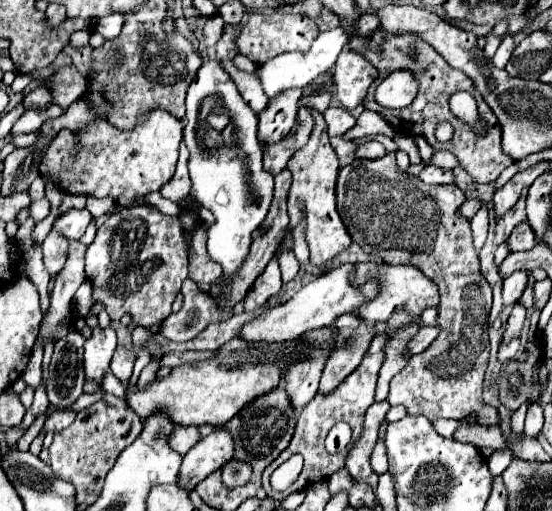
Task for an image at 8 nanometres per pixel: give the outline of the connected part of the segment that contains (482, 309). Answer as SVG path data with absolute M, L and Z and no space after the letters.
M387 153L385 157L381 159L375 159L375 161L361 161L361 159L355 159L353 163L359 163L359 165L347 165L339 171L339 177L337 177L337 211L351 235L351 239L369 255L373 257L379 257L383 259L385 263L391 263L391 265L413 265L417 269L421 269L431 281L435 281L435 285L439 287L439 317L437 317L437 327L439 327L439 335L437 339L419 355L411 357L409 363L403 367L403 371L399 375L395 375L391 379L391 391L389 391L389 397L387 397L387 403L389 405L405 405L407 409L407 415L425 415L429 421L435 421L439 417L445 417L445 419L465 419L469 415L475 415L477 422L481 425L496 425L499 423L499 415L497 410L483 403L483 377L485 377L485 371L487 371L487 361L489 361L489 335L487 335L487 329L489 329L489 311L491 311L491 287L487 283L487 279L481 275L481 267L479 267L479 253L475 251L473 247L473 235L471 235L471 223L467 221L467 217L463 217L459 213L463 201L467 199L465 193L455 187L455 185L425 185L423 181L419 181L419 177L415 175L407 175L403 173L401 169L397 169L397 163L395 163L395 153Z

